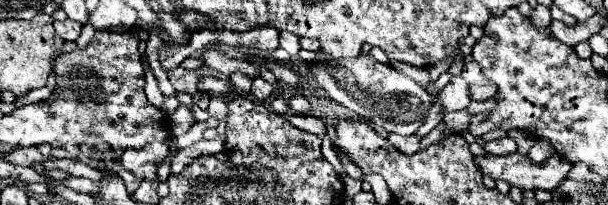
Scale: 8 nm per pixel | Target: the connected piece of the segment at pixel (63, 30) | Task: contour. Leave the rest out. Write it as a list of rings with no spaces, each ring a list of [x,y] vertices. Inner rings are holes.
[[[65,19],[65,21],[53,21],[53,27],[55,27],[55,33],[65,39],[65,41],[75,41],[79,39],[81,35],[81,23],[77,21],[71,21],[71,19]]]

